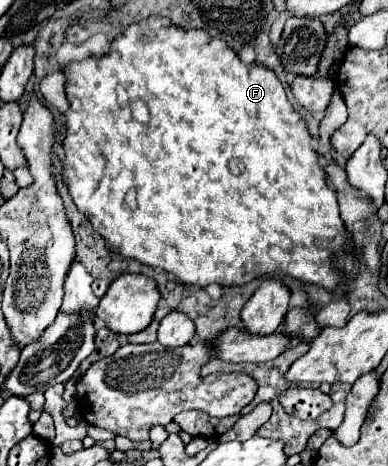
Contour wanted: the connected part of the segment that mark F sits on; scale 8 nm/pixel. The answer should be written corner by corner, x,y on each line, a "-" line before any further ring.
155,16
129,26
119,38
111,42
107,56
71,62
63,72
67,78
65,90
69,98
69,110
65,112
67,134
63,140
63,176
69,184
69,194
75,200
79,212
89,218
91,226
103,236
109,250
125,258
139,260
151,268
161,268
167,274
173,274
179,282
199,288
205,288
213,282
225,288
243,286
261,276
291,276
303,284
313,284
325,288
327,292
335,292
337,286
345,280
345,272
339,270
337,252
349,250
355,262
357,254
353,250
347,228
339,218
335,192
327,184
327,176
319,166
319,154
313,150
313,136
309,134
305,118
289,104
281,82
269,68
259,64
243,64
223,40
209,38
205,30
187,32
167,22
167,18

